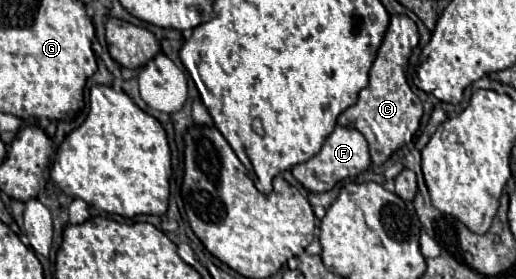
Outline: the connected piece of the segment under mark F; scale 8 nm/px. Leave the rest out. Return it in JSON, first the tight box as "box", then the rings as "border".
{"box":[293,126,371,192],"border":[[[335,126],[335,130],[325,138],[323,148],[319,154],[315,154],[311,160],[297,164],[293,168],[293,176],[309,190],[309,192],[327,192],[331,190],[339,180],[349,178],[349,176],[357,176],[361,172],[365,172],[371,164],[371,156],[369,156],[369,148],[367,148],[367,140],[363,138],[363,134],[355,128],[347,128],[347,126]]]}

